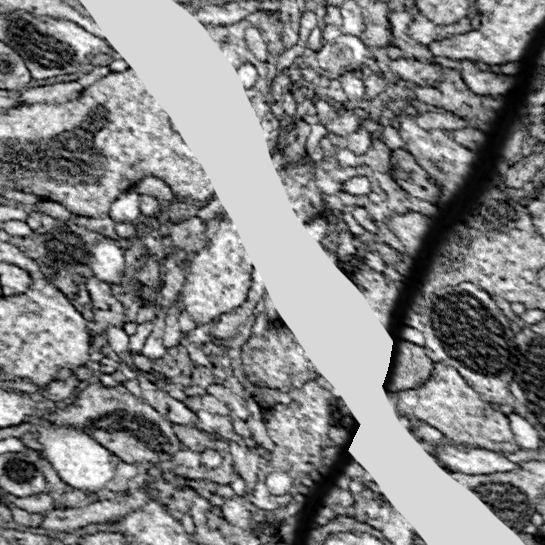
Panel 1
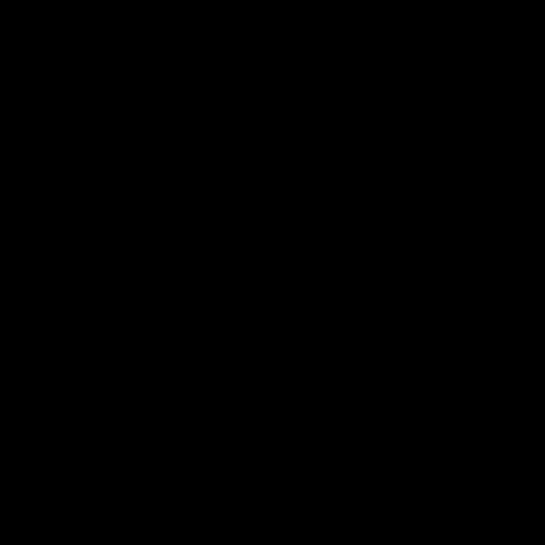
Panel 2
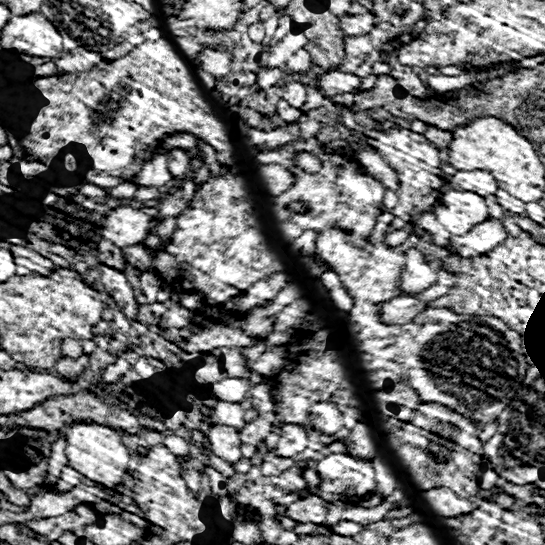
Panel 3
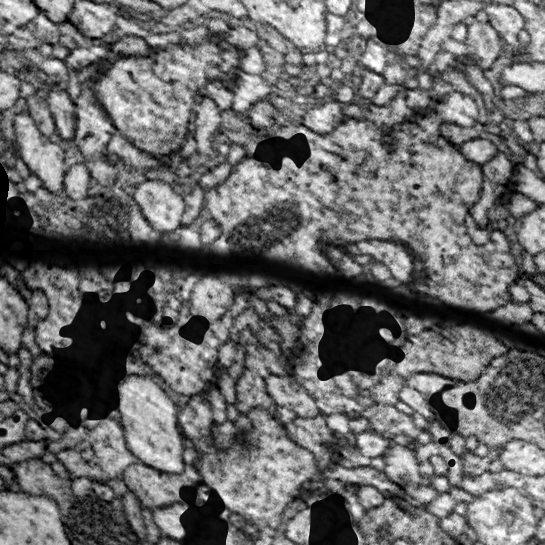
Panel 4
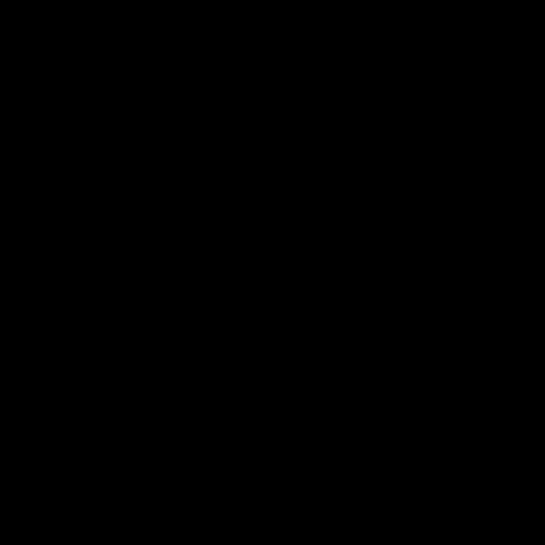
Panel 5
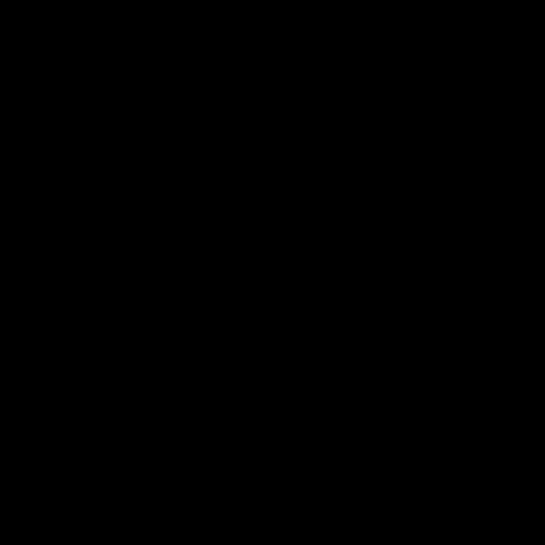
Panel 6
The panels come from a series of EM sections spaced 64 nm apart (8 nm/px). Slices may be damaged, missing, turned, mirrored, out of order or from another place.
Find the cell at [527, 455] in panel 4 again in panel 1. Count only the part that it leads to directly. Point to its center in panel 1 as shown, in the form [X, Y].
[471, 460]

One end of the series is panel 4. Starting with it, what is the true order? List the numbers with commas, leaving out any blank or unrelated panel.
4, 3, 1

